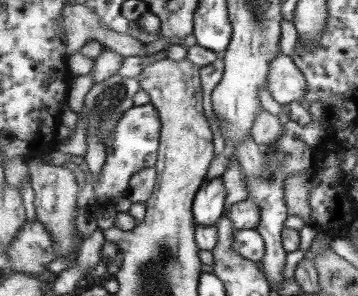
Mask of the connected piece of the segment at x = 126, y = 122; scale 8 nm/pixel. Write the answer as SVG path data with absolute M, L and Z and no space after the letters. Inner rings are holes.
M149 102L132 107L119 119L113 134L105 139L106 160L99 175L99 184L94 188L96 199L107 199L113 206L114 199L130 193L130 177L144 167L155 167L159 158L162 122L159 111Z

